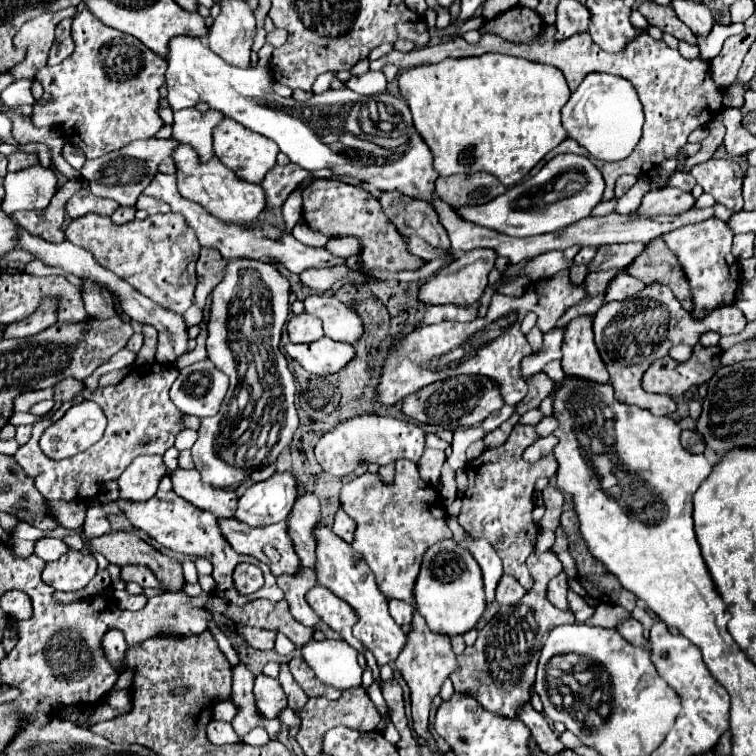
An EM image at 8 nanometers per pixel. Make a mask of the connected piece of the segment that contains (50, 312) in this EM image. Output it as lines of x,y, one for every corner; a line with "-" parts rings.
46,298
34,314
30,314
28,318
24,318
20,322
8,324
4,328
4,340
20,340
20,338
34,336
34,334
46,330
48,326
52,326
56,322
54,310
56,310
56,302

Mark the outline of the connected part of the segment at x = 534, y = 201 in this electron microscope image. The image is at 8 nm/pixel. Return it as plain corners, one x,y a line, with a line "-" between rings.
558,154
544,168
520,184
508,188
502,196
482,206
464,206
458,214
464,220
504,232
508,236
538,236
562,230
592,214
594,206
602,200
604,178
600,170
586,156

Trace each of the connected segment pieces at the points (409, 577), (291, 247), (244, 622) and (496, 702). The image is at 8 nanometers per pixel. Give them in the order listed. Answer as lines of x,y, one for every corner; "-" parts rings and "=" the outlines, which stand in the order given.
398,460
392,482
384,482
378,472
366,472
342,488
340,502
344,512
358,524
350,546
366,560
378,588
388,600
400,598
414,604
412,588
426,548
444,538
452,538
446,524
446,508
436,488
420,478
416,463
=
156,174
154,180
146,186
144,190
146,196
152,196
156,200
164,200
170,204
170,210
172,212
178,212
184,216
186,224
190,224
190,228
196,232
196,238
200,242
200,246
206,246
206,248
216,248
220,250
220,254
230,260
230,258
256,258
256,260
270,260
270,262
278,262
282,264
284,268
288,268
290,272
304,272
308,268
322,268
322,266
332,266
332,264
338,264
342,262
342,258
336,258
332,256
326,248
310,248
310,246
304,246
300,244
294,236
286,234
286,232
280,232
278,228
270,226
270,224
256,224
254,228
240,228
240,226
234,226
234,224
224,224
220,222
218,218
210,216
206,210
200,208
200,204
196,202
190,202
186,198
180,196
178,188
176,188
176,176
170,176
170,174
=
254,600
242,606
242,618
234,622
236,628
252,626
262,630
274,630
286,634
296,646
306,644
312,638
312,628
300,624
286,604
286,600
272,602
272,600
=
532,552
526,566
534,578
534,588
514,606
502,606
500,612
480,630
472,648
466,648
458,658
458,672
450,676
454,688
472,694
484,708
502,716
516,716
516,710
530,700
530,686
534,684
540,648
552,628
560,624
574,624
570,610
558,610
546,600
548,566
562,566
552,552

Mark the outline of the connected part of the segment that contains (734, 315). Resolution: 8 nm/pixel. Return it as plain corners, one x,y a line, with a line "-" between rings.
664,284
644,286
642,296
622,302
606,302
594,314
594,338
598,352
610,372
610,384
614,386
616,398
626,404
636,404
650,410
654,416
670,416
676,410
676,402
670,396
650,394
642,388
644,370
658,358
664,358
672,346
688,344
694,346
702,332
718,330
720,334
738,334
746,326
746,318
738,312
736,304
724,306
704,320
694,320
672,296

